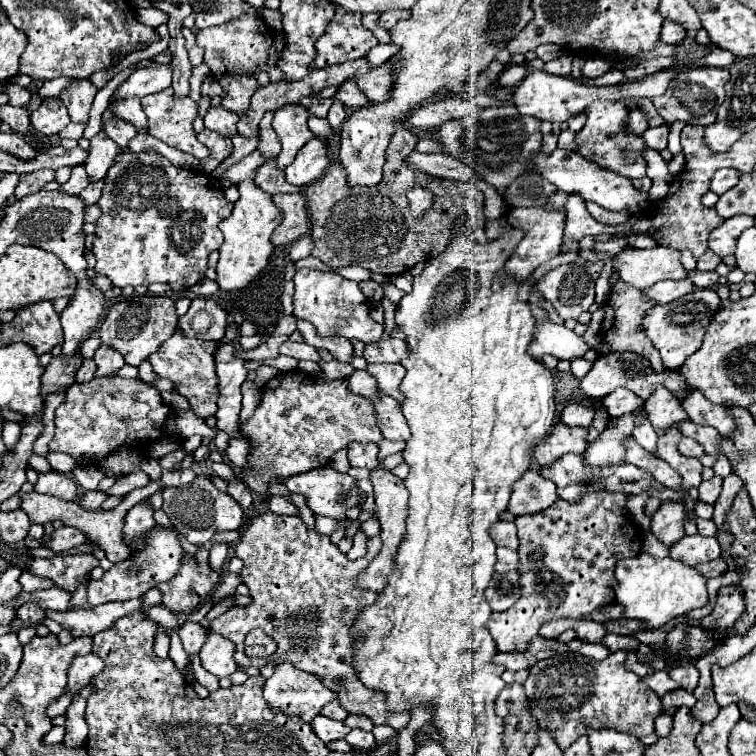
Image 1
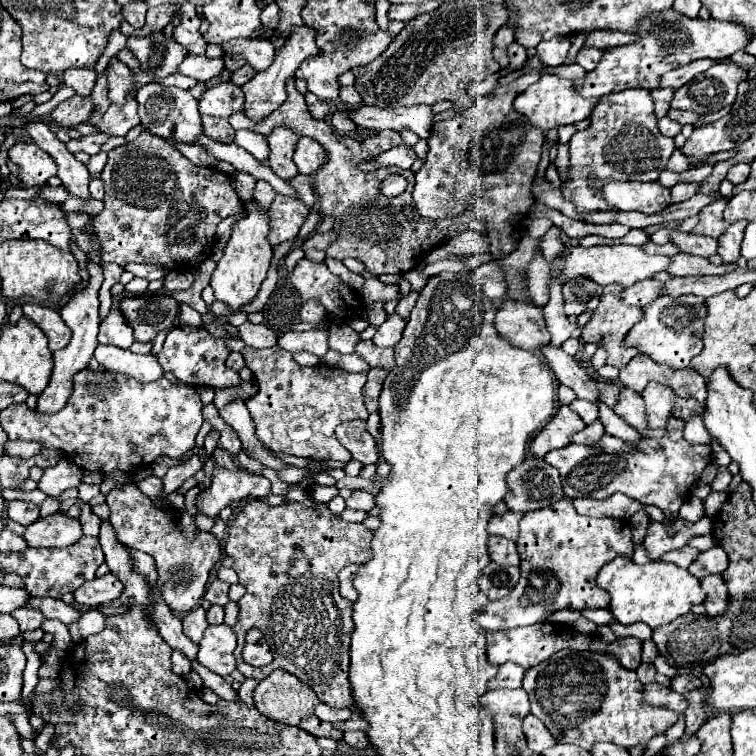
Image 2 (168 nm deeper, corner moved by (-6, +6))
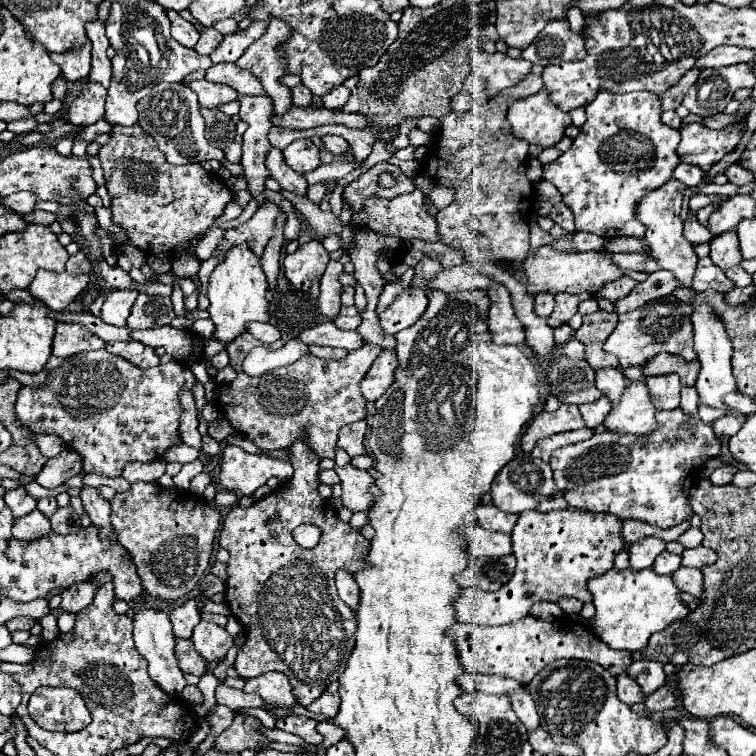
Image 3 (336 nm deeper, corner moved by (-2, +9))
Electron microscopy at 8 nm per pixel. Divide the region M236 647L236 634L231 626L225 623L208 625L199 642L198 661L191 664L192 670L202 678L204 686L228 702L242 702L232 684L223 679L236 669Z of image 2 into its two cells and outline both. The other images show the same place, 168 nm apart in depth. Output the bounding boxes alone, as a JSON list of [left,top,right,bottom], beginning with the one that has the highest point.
[[198,623,236,675],[191,661,242,702]]

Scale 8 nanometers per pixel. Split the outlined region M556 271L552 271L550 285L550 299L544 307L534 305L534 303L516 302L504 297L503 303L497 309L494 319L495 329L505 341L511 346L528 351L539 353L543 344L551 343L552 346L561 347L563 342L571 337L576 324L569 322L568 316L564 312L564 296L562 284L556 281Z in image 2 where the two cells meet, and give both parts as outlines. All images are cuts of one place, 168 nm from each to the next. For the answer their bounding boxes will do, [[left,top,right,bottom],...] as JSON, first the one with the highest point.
[[543,271,576,347],[494,297,550,353]]

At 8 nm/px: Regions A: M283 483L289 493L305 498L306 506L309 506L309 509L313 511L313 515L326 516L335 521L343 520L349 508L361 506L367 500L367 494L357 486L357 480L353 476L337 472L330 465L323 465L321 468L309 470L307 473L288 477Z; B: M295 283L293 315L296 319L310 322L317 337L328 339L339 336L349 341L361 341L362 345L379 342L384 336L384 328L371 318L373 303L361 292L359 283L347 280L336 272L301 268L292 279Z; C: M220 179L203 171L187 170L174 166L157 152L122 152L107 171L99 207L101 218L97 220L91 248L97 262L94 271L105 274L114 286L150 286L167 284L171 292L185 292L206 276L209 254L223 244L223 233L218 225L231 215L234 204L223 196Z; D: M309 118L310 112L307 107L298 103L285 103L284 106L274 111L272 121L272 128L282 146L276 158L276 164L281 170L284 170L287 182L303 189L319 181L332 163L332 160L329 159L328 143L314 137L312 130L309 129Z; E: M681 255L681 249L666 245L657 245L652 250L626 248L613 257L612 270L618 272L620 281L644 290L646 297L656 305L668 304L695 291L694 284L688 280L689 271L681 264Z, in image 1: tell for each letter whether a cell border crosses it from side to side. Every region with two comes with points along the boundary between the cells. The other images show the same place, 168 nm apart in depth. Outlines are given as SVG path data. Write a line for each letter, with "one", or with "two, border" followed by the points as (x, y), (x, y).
A: one
B: one
C: one
D: two, border (314, 137), (294, 155), (292, 161), (283, 169)
E: two, border (687, 278), (661, 279), (645, 291)

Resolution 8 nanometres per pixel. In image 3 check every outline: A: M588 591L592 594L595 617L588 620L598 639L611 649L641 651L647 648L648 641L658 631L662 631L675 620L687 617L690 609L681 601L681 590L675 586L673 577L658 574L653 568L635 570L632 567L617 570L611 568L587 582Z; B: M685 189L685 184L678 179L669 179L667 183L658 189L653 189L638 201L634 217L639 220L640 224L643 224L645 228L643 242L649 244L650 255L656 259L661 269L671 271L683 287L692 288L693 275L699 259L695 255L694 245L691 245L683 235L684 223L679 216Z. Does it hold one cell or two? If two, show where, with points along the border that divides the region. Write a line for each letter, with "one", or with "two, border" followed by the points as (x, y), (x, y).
A: one
B: one

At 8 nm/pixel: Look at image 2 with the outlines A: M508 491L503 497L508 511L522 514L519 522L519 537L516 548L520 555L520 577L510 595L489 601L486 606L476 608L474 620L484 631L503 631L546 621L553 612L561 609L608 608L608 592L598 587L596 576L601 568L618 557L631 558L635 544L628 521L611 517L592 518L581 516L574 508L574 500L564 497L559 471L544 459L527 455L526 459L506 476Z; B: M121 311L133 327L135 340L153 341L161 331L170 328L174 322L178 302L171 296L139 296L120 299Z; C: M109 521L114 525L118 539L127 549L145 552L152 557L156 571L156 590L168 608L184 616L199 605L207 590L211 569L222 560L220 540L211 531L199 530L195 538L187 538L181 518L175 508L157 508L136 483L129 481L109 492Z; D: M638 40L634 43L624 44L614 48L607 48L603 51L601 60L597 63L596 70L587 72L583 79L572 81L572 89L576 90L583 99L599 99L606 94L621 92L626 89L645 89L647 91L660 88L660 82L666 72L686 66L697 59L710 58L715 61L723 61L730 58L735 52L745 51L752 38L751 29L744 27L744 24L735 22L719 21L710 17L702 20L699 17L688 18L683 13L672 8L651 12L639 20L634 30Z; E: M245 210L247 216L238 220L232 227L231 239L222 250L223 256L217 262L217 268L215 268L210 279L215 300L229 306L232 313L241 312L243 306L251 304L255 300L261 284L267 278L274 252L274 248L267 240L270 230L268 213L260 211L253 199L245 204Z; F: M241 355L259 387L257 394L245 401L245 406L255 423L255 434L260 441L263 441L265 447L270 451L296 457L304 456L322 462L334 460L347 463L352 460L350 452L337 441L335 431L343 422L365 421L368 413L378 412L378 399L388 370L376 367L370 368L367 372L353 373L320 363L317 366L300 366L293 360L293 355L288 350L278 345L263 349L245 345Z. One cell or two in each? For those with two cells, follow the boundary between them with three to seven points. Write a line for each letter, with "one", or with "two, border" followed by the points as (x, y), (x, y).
A: two, border (564, 497), (540, 509), (526, 511), (522, 515)
B: one
C: one
D: one
E: one
F: two, border (367, 372), (361, 394), (368, 412)

